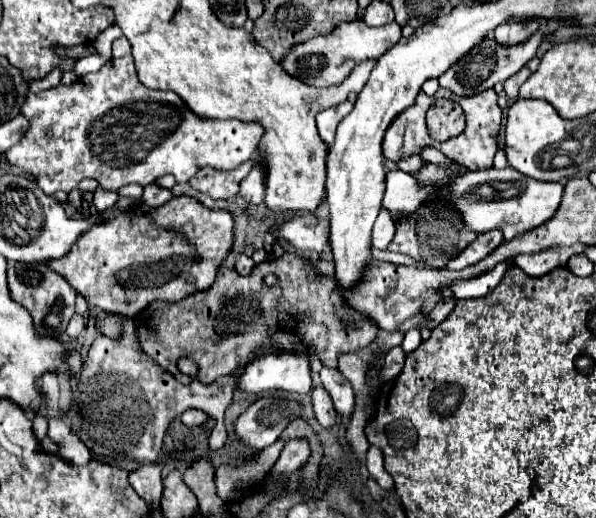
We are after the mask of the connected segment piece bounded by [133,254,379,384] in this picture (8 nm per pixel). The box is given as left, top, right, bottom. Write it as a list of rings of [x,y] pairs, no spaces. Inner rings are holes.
[[[285,254],[277,260],[263,262],[263,264],[255,266],[249,276],[241,276],[233,268],[221,266],[213,286],[207,292],[191,294],[191,296],[183,298],[181,302],[169,302],[169,304],[167,302],[153,302],[153,304],[149,304],[147,310],[139,312],[133,318],[135,328],[137,328],[137,338],[139,338],[143,352],[151,360],[155,360],[159,366],[163,366],[167,372],[171,372],[175,376],[175,380],[179,380],[181,384],[189,384],[191,376],[179,372],[177,360],[181,356],[189,356],[199,364],[197,378],[203,384],[211,384],[221,376],[237,374],[239,366],[241,368],[247,366],[251,360],[255,360],[257,356],[261,356],[265,352],[307,354],[313,350],[319,356],[319,360],[323,362],[323,366],[337,368],[337,358],[341,354],[349,354],[353,350],[371,346],[377,338],[377,332],[379,332],[375,322],[371,322],[371,318],[361,314],[359,310],[351,308],[351,304],[347,304],[343,300],[343,296],[337,288],[325,288],[319,282],[313,282],[313,284],[317,284],[317,288],[313,286],[313,290],[311,290],[311,280],[303,278],[297,282],[293,260],[295,260],[293,254]],[[267,274],[279,276],[279,282],[275,288],[265,286],[263,278]]]

